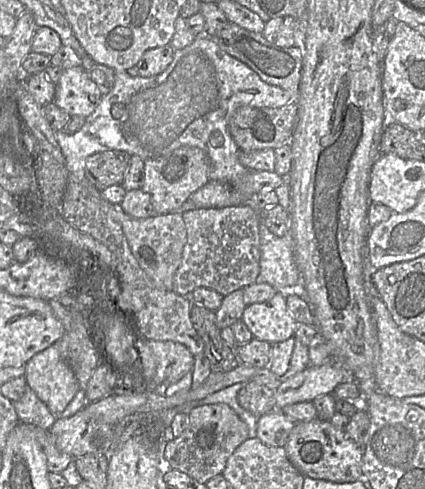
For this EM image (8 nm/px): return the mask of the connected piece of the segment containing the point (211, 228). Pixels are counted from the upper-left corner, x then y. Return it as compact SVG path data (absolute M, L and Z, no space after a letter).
M243 204L224 208L195 209L184 212L182 216L187 230L187 241L181 264L173 278L173 292L187 297L193 304L191 292L196 288L210 288L224 297L235 290L256 283L261 259L259 233L261 218L256 208Z

